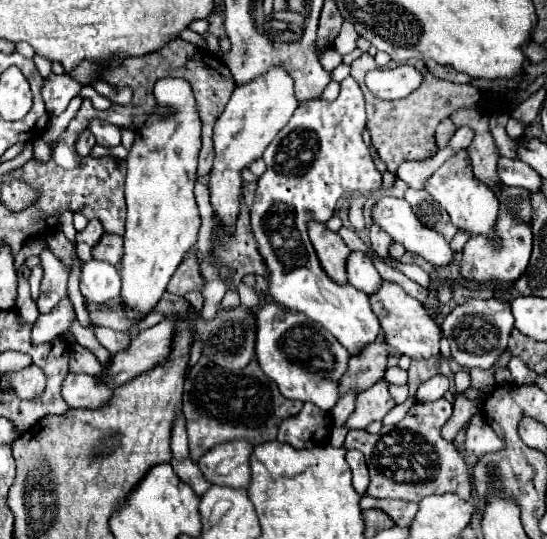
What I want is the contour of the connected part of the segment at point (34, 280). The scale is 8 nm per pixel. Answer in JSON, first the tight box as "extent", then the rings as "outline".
{"extent":[30,266,42,299],"outline":[[[36,266],[30,272],[30,290],[33,299],[37,299],[40,295],[40,280],[42,280],[42,268]]]}

